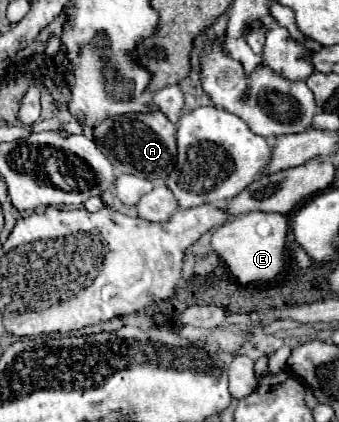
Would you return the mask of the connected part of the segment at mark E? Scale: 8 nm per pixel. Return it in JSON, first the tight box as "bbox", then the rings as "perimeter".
{"bbox":[211,211,287,283],"perimeter":[[[251,211],[231,219],[227,225],[221,225],[211,235],[213,251],[225,261],[231,275],[241,283],[269,283],[279,277],[285,267],[285,239],[287,239],[287,217],[281,213],[263,213]]]}

